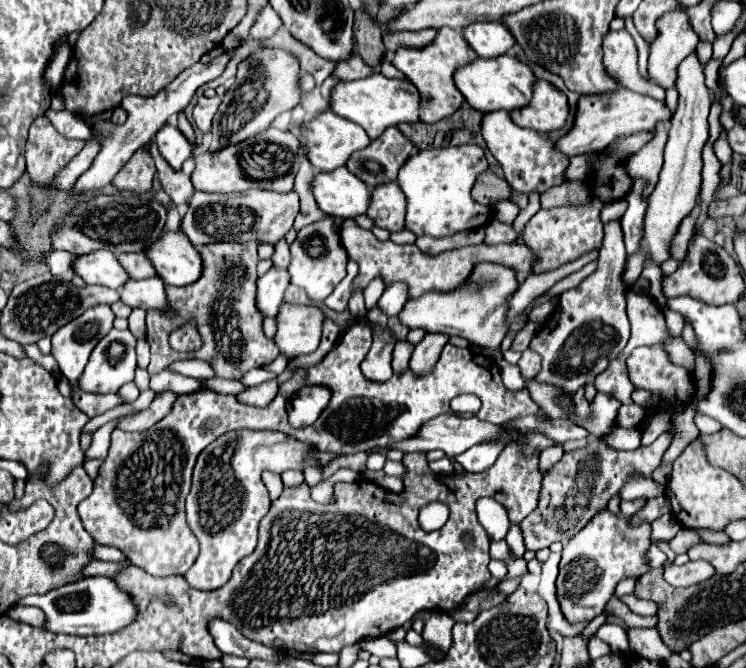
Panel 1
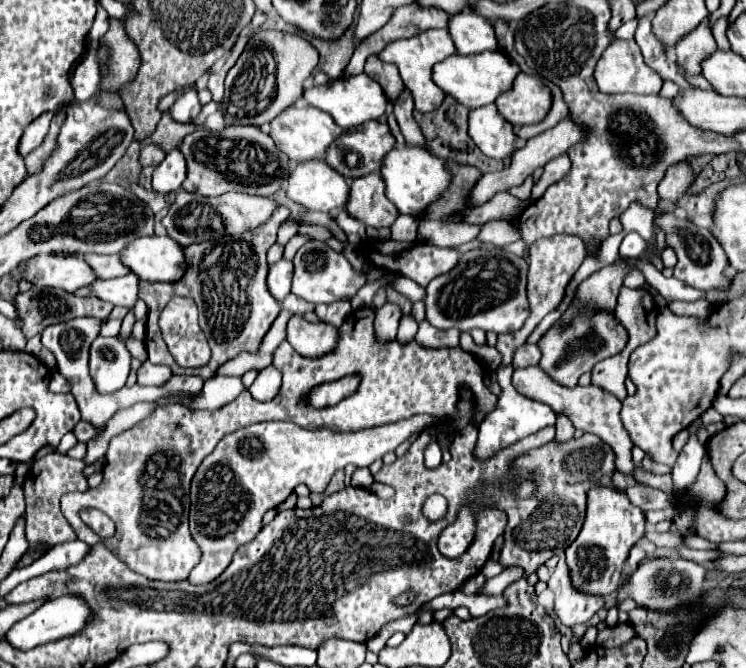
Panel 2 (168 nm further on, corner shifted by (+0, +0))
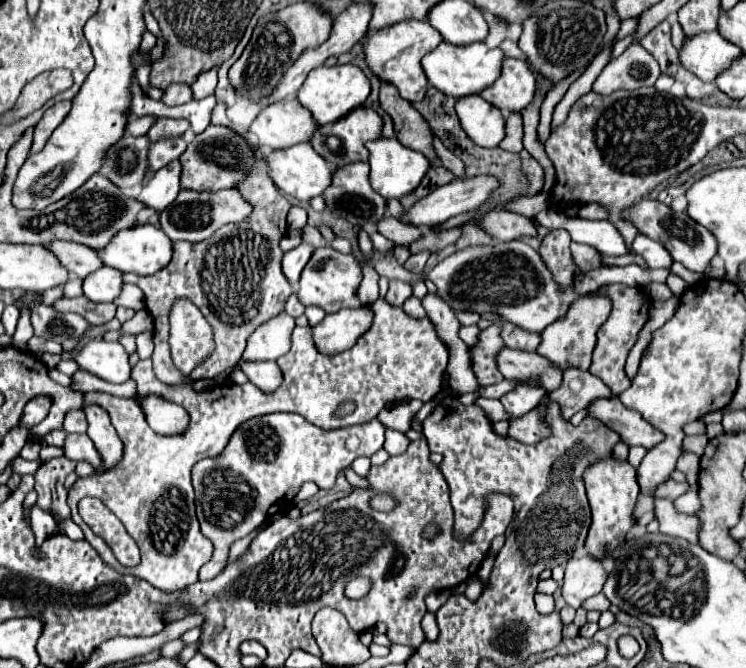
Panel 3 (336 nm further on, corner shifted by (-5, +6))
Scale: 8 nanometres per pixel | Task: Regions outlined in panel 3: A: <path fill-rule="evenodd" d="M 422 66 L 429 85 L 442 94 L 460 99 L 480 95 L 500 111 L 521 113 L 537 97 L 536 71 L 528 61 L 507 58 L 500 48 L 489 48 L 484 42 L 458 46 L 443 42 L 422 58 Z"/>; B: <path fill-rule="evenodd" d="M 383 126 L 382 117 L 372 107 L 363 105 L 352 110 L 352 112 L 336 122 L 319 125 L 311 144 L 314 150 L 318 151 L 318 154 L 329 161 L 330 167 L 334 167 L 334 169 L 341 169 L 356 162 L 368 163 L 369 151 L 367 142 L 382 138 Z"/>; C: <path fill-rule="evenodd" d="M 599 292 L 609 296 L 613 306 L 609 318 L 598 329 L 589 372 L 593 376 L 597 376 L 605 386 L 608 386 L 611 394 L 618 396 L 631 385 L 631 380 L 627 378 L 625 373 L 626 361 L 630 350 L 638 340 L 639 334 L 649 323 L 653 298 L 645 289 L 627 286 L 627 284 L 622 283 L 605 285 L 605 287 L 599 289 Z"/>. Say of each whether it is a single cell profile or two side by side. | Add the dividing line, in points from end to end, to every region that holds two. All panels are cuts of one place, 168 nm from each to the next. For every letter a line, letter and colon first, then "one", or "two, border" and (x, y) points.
A: two, border (506, 57), (501, 67), (500, 76), (492, 85), (483, 89), (478, 94)
B: one
C: one

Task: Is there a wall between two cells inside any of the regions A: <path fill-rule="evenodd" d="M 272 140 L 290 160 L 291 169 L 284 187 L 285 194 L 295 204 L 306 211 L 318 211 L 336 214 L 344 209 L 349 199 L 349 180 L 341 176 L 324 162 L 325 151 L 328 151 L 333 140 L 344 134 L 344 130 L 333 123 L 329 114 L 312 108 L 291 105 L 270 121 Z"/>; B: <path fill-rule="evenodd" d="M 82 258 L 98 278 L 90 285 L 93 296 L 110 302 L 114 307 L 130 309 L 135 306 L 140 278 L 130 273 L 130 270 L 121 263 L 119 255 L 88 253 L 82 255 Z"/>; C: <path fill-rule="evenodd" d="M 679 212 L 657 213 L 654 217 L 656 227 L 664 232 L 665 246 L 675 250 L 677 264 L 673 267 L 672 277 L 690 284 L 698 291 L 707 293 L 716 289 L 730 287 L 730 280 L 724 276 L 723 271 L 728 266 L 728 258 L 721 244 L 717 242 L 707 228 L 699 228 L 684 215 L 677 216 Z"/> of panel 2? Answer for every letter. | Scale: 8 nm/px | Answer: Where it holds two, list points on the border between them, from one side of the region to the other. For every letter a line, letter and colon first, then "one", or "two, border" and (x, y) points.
A: two, border (323, 160), (317, 158), (306, 159), (292, 164)
B: two, border (129, 273), (113, 277), (98, 279)
C: one

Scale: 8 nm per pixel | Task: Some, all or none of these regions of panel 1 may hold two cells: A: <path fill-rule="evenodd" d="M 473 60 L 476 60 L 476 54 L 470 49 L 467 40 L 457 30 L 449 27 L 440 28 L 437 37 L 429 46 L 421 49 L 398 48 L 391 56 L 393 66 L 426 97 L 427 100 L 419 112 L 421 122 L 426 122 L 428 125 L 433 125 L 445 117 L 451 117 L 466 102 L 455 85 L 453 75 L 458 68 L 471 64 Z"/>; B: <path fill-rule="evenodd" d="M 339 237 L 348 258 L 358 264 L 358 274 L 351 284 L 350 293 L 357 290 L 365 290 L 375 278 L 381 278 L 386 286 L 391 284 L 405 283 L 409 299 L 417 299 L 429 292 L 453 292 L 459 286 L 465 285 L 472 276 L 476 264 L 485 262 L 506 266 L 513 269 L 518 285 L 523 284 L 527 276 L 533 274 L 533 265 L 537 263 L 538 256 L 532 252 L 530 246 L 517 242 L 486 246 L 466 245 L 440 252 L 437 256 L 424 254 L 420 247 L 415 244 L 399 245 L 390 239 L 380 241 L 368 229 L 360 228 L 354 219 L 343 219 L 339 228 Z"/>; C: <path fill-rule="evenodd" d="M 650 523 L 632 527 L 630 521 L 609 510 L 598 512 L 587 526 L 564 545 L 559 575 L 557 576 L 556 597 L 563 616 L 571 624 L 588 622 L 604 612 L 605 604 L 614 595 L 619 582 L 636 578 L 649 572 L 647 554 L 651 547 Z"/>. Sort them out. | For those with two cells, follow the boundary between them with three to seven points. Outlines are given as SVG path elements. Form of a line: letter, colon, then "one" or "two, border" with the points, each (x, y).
A: one
B: one
C: one

